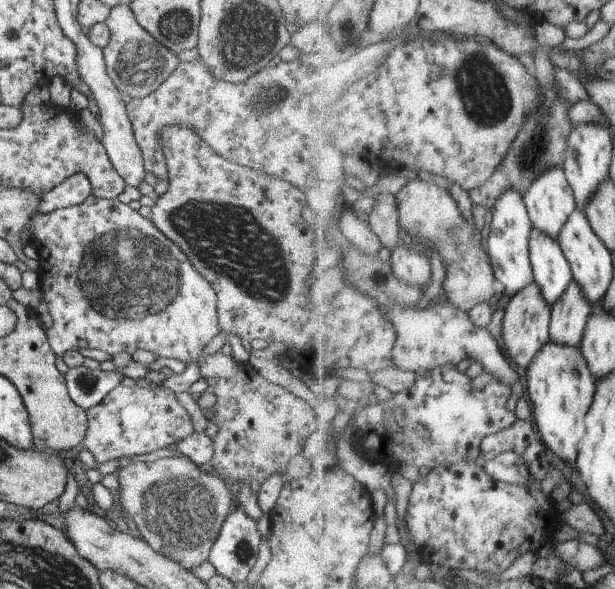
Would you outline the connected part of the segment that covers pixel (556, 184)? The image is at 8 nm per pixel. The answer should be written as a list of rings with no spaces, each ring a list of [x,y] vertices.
[[[562,164],[544,172],[523,194],[523,199],[535,228],[556,240],[578,207],[575,190]]]

